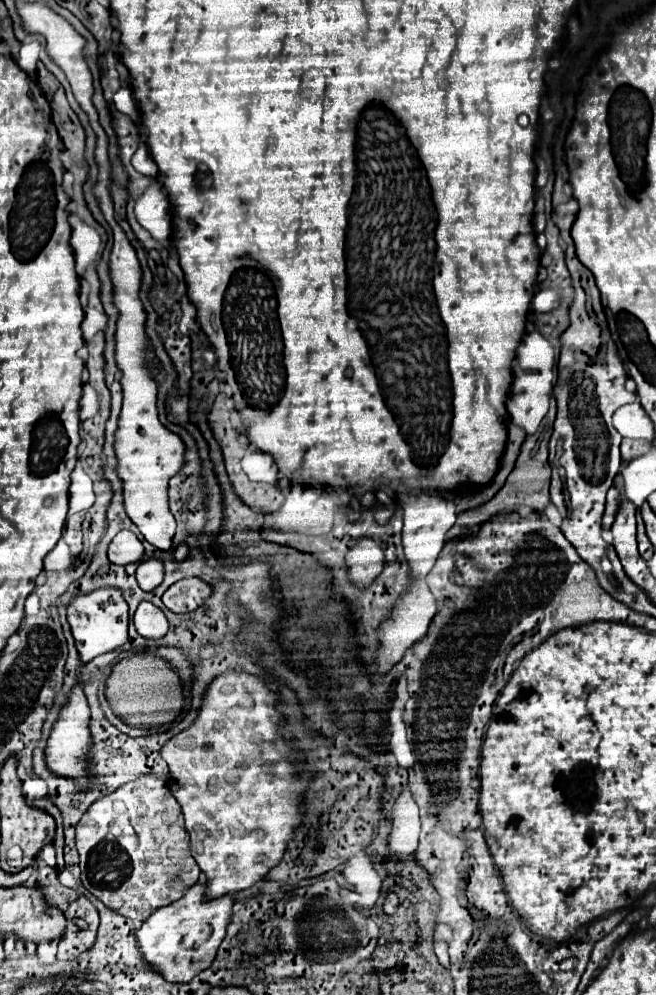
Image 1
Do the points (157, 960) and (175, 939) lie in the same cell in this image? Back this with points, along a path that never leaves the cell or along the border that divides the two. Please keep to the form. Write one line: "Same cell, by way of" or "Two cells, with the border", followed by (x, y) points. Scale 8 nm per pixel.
Same cell, by way of (158, 960)

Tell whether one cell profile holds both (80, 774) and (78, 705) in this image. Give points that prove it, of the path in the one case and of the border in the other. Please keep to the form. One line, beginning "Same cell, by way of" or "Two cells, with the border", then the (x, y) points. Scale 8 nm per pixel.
Same cell, by way of (70, 765)

